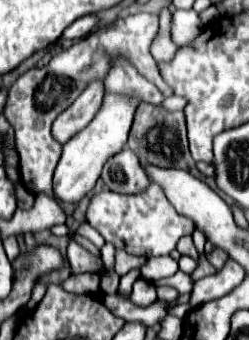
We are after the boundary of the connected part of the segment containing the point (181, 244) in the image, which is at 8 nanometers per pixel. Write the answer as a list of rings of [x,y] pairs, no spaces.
[[[182,237],[176,245],[176,249],[182,253],[182,255],[190,255],[192,259],[198,259],[198,251],[194,251],[194,243],[192,243],[192,237]]]

